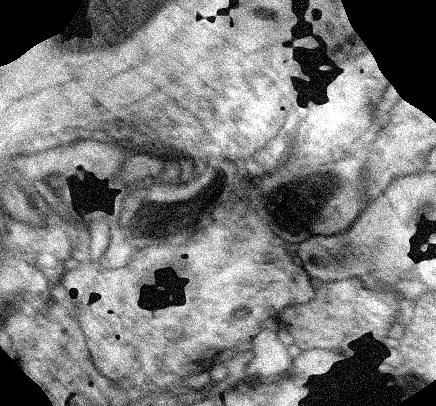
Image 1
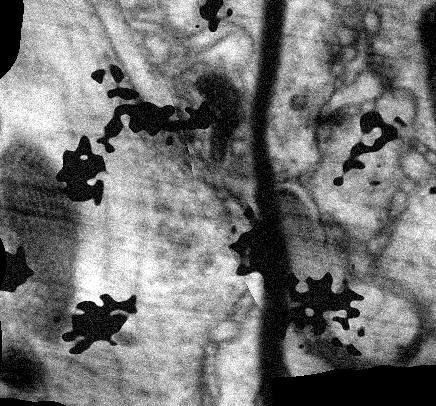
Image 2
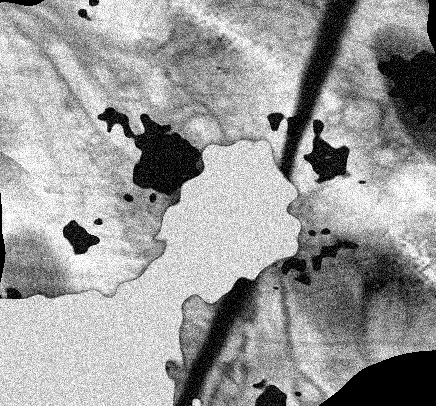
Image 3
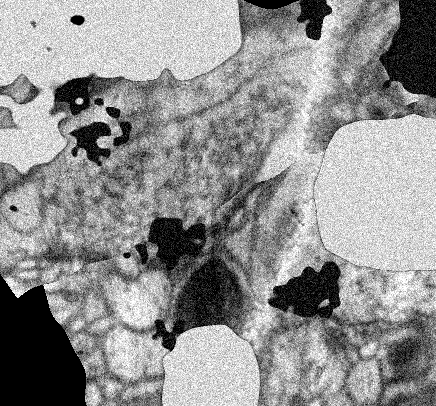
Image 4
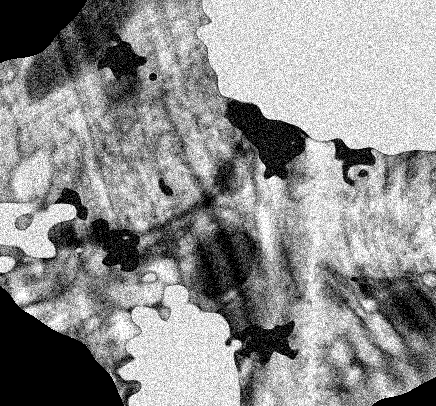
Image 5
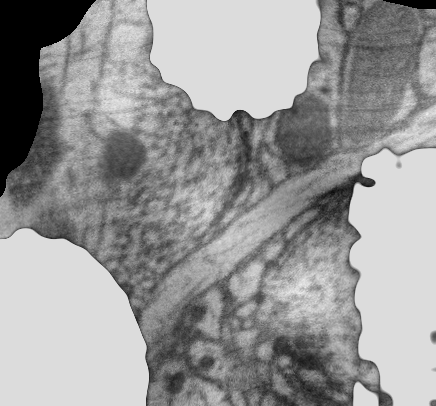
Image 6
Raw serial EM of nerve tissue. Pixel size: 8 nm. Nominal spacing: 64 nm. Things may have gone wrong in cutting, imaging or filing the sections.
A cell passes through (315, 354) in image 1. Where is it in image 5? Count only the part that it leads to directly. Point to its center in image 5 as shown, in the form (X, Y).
(383, 335)

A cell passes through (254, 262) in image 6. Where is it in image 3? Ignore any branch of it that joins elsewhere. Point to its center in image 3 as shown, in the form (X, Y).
(205, 134)

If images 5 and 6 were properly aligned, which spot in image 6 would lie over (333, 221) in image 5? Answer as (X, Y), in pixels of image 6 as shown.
(337, 262)

